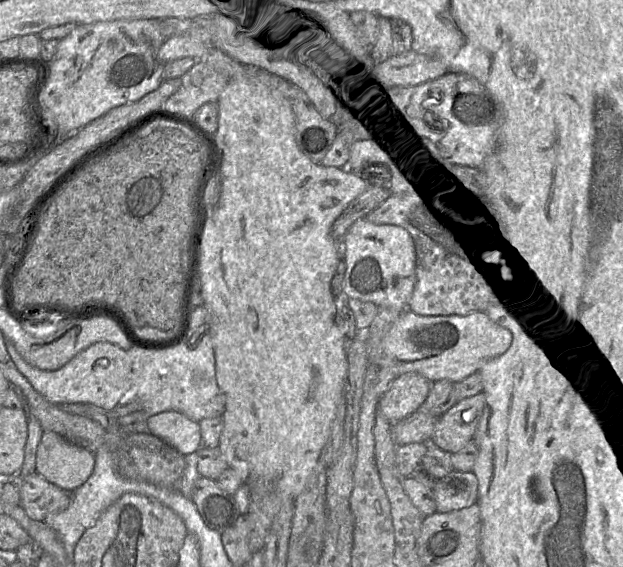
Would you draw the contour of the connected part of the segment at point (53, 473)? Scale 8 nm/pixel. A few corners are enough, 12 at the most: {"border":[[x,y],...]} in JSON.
{"border":[[42,433],[36,473],[73,492],[91,476],[94,454]]}

